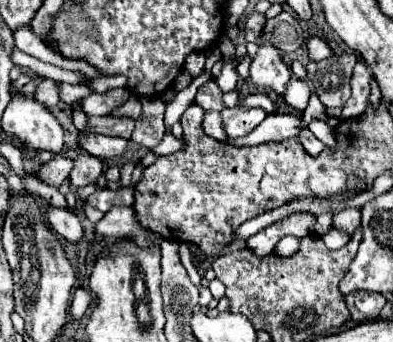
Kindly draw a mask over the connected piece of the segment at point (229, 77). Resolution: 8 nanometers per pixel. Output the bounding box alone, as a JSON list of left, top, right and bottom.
[214,59,238,93]

